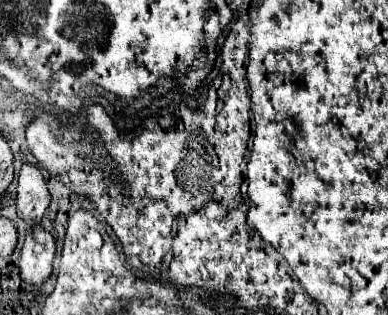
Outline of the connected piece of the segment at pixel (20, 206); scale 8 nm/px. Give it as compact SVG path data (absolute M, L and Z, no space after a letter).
M24 165L18 175L18 197L16 197L18 217L36 227L40 225L48 205L50 205L50 193L42 171L38 167Z

